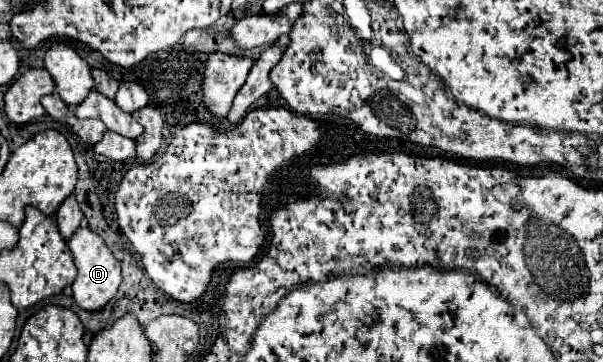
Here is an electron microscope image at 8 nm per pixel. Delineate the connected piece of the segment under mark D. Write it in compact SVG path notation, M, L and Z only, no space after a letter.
M82 225L74 237L68 241L68 249L74 257L74 265L78 269L78 275L72 283L72 297L76 301L76 305L84 311L96 313L100 311L118 291L120 285L120 263L116 261L116 257L110 253L110 249L106 247L106 243L102 241L102 237L98 237L94 231L90 231L86 225Z

